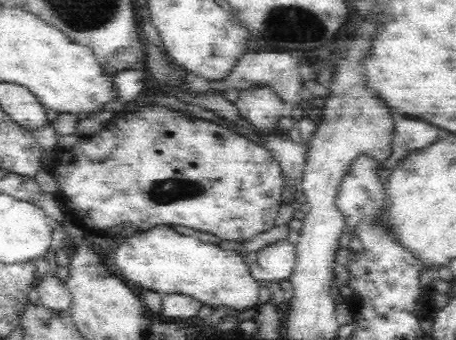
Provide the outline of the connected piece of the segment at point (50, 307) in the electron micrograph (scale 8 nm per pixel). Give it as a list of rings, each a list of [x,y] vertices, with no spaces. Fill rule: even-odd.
[[[45,274],[39,286],[37,296],[40,297],[41,307],[55,317],[70,314],[72,307],[72,296],[67,290],[65,283],[59,281],[54,275]]]

